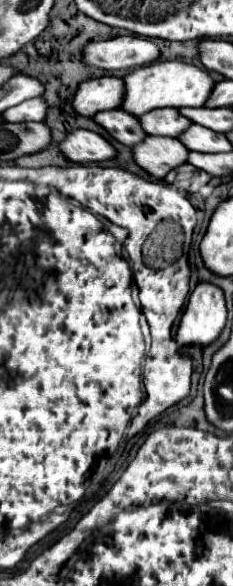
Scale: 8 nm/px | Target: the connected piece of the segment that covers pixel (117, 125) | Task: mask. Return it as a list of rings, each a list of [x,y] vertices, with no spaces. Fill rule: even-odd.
[[[113,109],[113,111],[101,111],[95,115],[95,121],[105,127],[117,141],[123,145],[135,147],[139,141],[143,141],[147,135],[143,133],[139,117],[123,111],[123,109]]]

